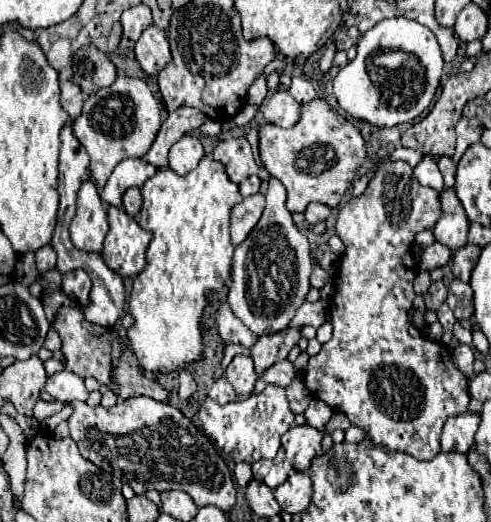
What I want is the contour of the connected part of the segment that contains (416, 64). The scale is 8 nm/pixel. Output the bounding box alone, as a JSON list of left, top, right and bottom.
[334,17,444,127]

